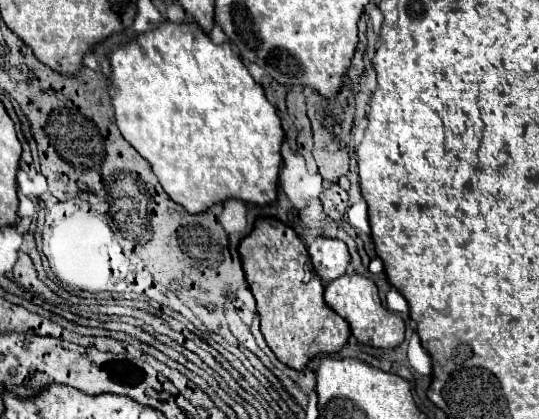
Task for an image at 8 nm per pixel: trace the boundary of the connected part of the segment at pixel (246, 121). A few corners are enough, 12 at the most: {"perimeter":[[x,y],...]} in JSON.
{"perimeter":[[230,42],[110,54],[122,136],[190,214],[276,200],[276,108]]}

